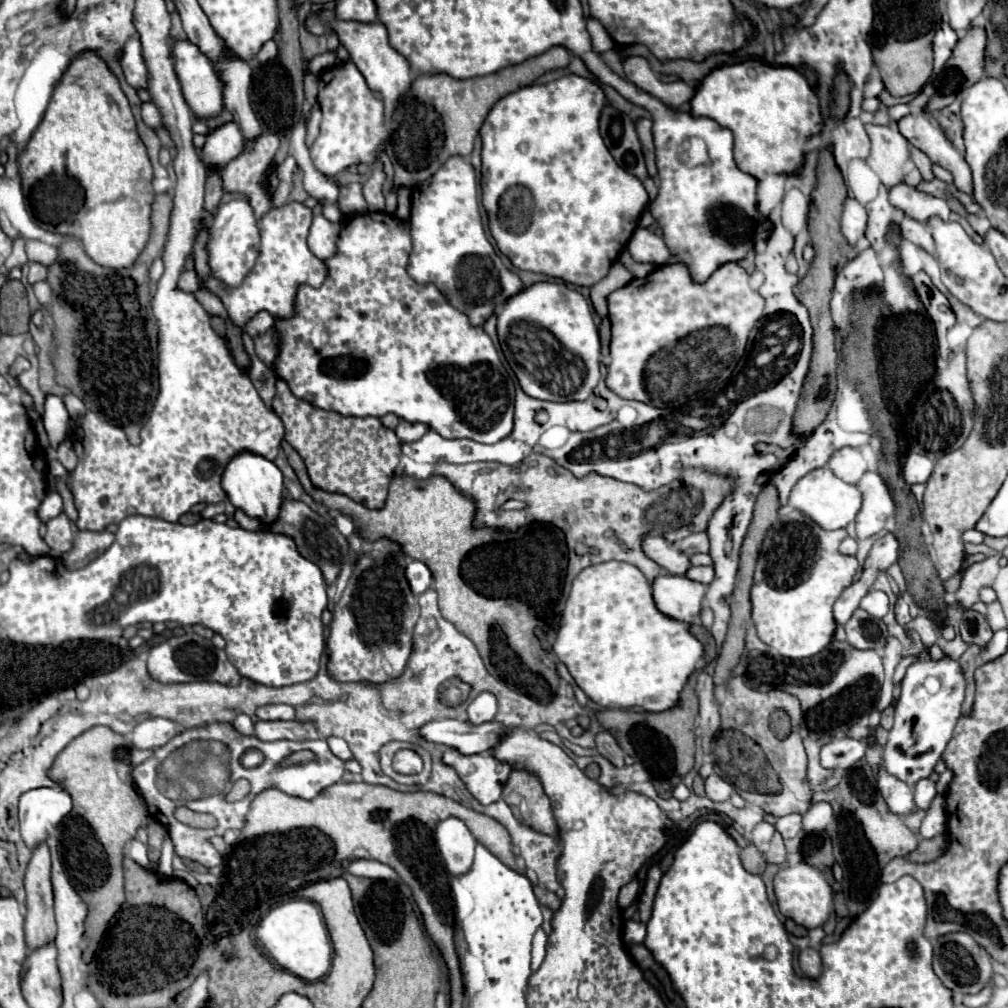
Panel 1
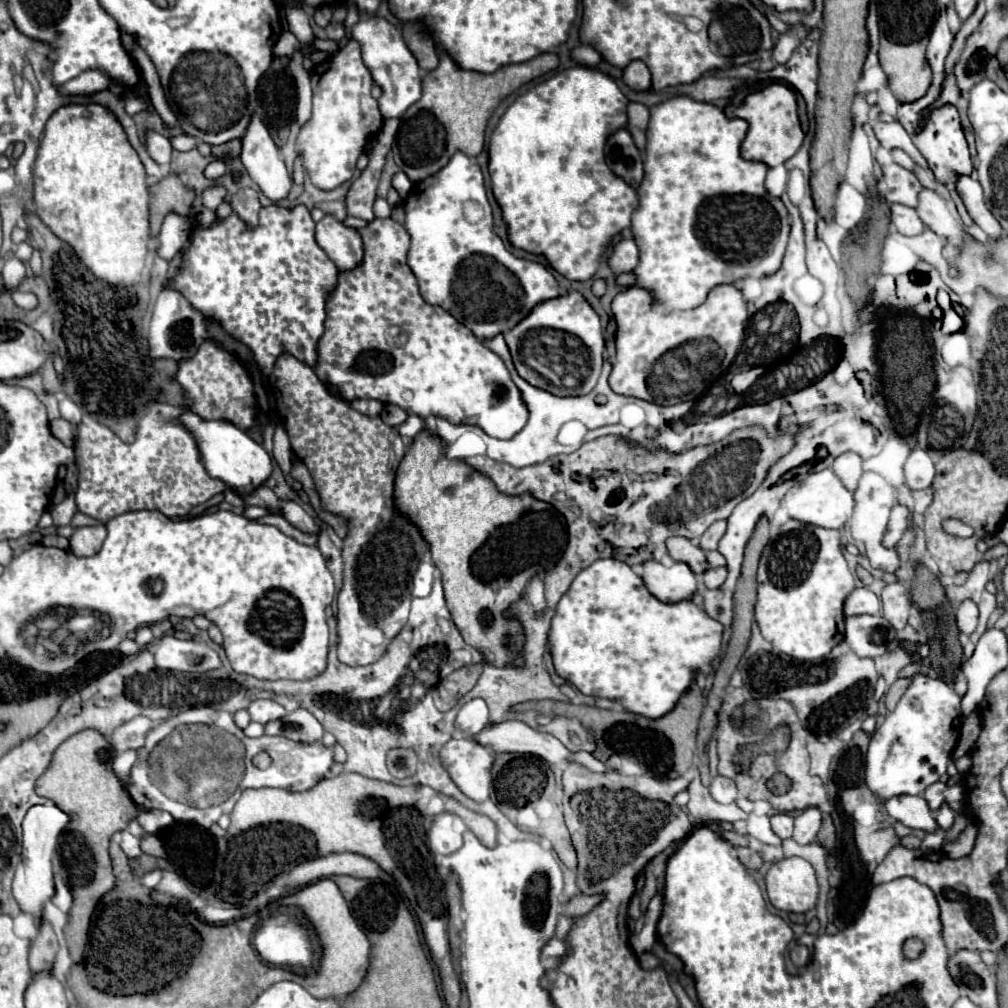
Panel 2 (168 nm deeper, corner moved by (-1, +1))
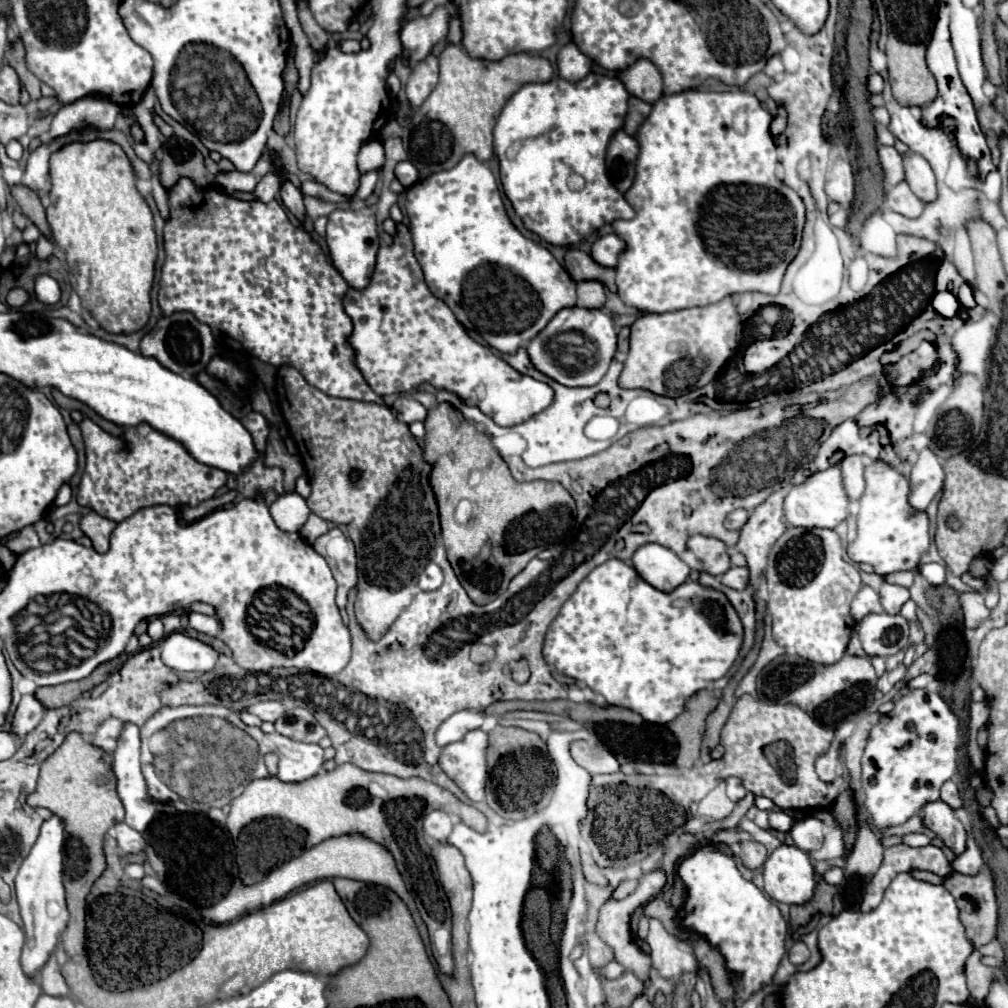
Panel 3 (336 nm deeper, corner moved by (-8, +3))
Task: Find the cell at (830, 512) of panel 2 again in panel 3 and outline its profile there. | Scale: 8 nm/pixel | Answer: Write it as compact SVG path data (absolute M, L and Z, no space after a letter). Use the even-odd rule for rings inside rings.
M836 466L812 474L804 484L798 484L790 490L790 494L784 500L784 514L792 526L802 528L836 528L840 522L848 516L850 500L846 496L842 474Z

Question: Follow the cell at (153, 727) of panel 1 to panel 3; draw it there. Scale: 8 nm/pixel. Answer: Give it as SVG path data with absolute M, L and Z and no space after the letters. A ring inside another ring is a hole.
M108 718L100 726L100 730L94 734L92 744L96 744L98 748L102 748L106 752L114 752L116 744L118 744L118 736L122 734L122 728L124 728L124 722L120 722L118 718Z

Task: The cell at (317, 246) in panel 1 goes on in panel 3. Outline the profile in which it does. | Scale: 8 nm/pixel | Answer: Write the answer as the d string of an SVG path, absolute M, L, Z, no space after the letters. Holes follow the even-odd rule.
M364 206L362 210L334 210L328 216L326 226L326 244L330 250L330 258L342 278L348 282L348 286L362 290L374 272L376 264L376 252L378 252L378 230L376 230L376 216L370 206Z

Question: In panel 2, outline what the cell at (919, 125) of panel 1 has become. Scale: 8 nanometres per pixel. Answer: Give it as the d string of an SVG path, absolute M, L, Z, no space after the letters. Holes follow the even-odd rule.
M971 174L971 178L959 178L957 192L963 198L963 204L967 206L967 212L971 214L971 218L987 232L989 238L995 240L995 238L1003 236L1003 228L999 226L999 222L995 220L995 216L985 206L983 188L981 188L981 184L979 184L979 180L977 180L975 174Z

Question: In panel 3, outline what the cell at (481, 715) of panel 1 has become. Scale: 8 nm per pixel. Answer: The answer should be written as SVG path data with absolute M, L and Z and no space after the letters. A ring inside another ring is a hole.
M462 710L462 712L456 712L454 716L450 716L436 732L436 742L438 746L446 746L450 742L456 742L456 740L462 740L466 736L466 732L474 730L474 728L480 728L482 722L484 722L486 714L480 712L480 710Z

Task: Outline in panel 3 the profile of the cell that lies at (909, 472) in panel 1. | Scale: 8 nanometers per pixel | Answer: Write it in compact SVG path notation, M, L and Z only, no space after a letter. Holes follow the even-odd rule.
M924 448L912 466L912 476L910 476L910 506L916 512L922 512L928 508L930 500L936 496L936 492L942 490L944 484L944 472L940 458L930 450Z

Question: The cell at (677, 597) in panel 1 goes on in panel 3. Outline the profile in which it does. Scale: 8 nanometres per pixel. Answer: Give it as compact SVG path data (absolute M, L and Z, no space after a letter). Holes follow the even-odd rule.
M644 544L632 556L636 572L660 592L672 592L684 584L690 576L688 564L684 564L672 550L660 544Z

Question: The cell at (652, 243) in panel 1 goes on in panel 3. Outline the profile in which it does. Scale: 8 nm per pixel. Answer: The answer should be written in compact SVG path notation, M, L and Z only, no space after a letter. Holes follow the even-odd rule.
M606 234L602 238L598 238L592 246L592 258L594 262L598 262L600 266L606 266L606 268L616 268L618 264L618 258L628 250L626 242L616 236L616 234Z

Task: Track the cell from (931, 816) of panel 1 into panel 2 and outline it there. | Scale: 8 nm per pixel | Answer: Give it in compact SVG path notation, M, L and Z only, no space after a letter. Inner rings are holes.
M941 828L935 830L935 832L929 832L929 834L923 838L923 842L921 842L921 850L923 850L925 854L939 852L941 846L943 846L943 840L945 840L945 832L943 832Z

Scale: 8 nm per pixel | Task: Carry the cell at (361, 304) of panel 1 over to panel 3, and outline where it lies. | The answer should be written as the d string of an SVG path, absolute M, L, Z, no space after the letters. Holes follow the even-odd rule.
M396 224L394 242L380 246L370 284L362 290L348 288L344 310L352 320L348 344L354 350L356 366L380 396L412 392L420 384L432 384L454 392L470 406L478 406L504 428L526 422L550 406L554 398L548 384L522 376L490 348L476 342L450 308L428 290L406 224Z

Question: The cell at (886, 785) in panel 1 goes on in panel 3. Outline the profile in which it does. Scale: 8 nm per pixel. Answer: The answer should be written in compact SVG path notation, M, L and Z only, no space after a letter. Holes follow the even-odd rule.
M938 800L934 804L926 804L926 808L922 808L922 822L938 838L942 838L944 844L954 850L954 854L964 852L966 830L962 826L962 822L954 816L954 810L948 804L944 804L942 800Z

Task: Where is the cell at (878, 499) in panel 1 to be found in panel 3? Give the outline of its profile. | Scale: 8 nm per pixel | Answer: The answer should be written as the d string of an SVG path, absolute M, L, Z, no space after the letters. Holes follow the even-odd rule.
M874 462L866 468L864 478L866 492L860 498L860 510L856 516L858 538L848 546L848 556L854 562L870 564L880 576L900 570L914 570L930 544L928 516L924 512L912 512L908 504L910 484L896 468L884 462Z

